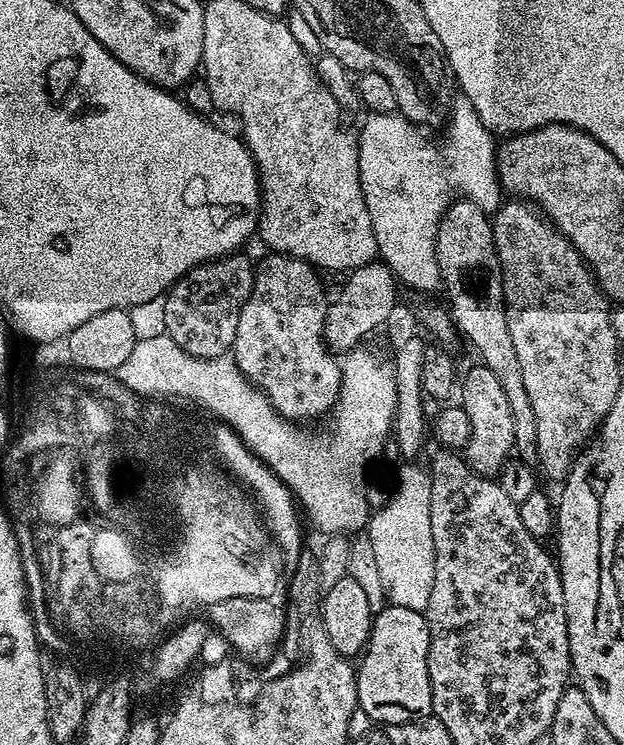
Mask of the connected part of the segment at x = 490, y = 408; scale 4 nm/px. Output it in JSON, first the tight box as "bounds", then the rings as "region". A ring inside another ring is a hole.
{"bounds":[458,366,516,478],"region":[[[475,366],[468,372],[468,377],[463,377],[462,383],[458,388],[459,407],[466,410],[466,418],[470,418],[470,438],[468,444],[462,449],[462,455],[467,460],[468,465],[472,467],[480,476],[492,478],[499,473],[500,469],[508,463],[513,455],[516,443],[514,442],[514,414],[510,414],[510,401],[506,399],[506,390],[498,383],[498,378],[489,368]]]}

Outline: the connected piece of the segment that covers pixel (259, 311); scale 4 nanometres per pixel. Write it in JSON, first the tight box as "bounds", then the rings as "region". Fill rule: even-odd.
{"bounds":[232,252,341,422],"region":[[[282,252],[268,254],[261,264],[255,265],[255,270],[254,286],[250,290],[250,298],[246,298],[242,306],[242,314],[238,314],[238,334],[232,343],[236,365],[243,376],[268,397],[272,407],[285,420],[301,422],[327,417],[340,393],[341,361],[324,343],[323,328],[330,300],[324,297],[321,273],[308,261],[299,260],[297,256],[285,256]]]}

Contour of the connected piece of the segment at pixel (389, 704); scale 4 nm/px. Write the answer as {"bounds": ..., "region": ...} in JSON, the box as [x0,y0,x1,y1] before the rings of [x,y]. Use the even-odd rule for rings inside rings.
{"bounds":[356,603,432,726],"region":[[[389,603],[372,618],[372,633],[368,639],[368,646],[358,660],[356,668],[356,703],[358,708],[369,716],[372,722],[383,726],[385,724],[411,724],[414,720],[423,720],[432,716],[432,687],[430,686],[430,670],[428,669],[428,655],[430,654],[430,630],[423,612],[410,610],[403,606]]]}

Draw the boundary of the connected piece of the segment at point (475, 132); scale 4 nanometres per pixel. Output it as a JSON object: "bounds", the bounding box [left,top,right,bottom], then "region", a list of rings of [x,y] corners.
{"bounds":[359,95,502,292],"region":[[[463,95],[451,101],[448,124],[448,164],[444,164],[444,148],[427,140],[421,129],[396,112],[378,112],[371,117],[372,124],[359,129],[360,181],[366,206],[370,210],[370,222],[374,238],[378,242],[378,256],[386,264],[401,285],[417,288],[420,292],[432,292],[441,287],[440,271],[436,261],[436,235],[440,223],[454,198],[473,200],[483,212],[492,214],[502,203],[500,179],[496,173],[497,141],[493,133],[482,126],[478,112]]]}

